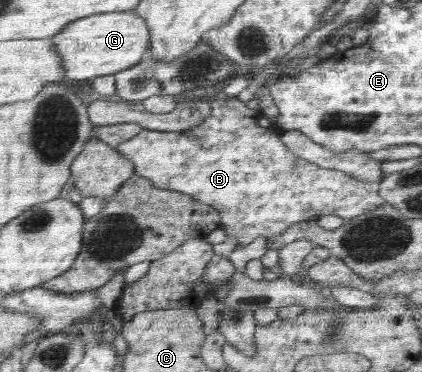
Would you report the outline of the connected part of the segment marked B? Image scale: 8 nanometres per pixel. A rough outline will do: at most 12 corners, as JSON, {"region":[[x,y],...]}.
{"region":[[237,96],[117,145],[220,214],[238,246],[384,205],[378,182],[294,155]]}

